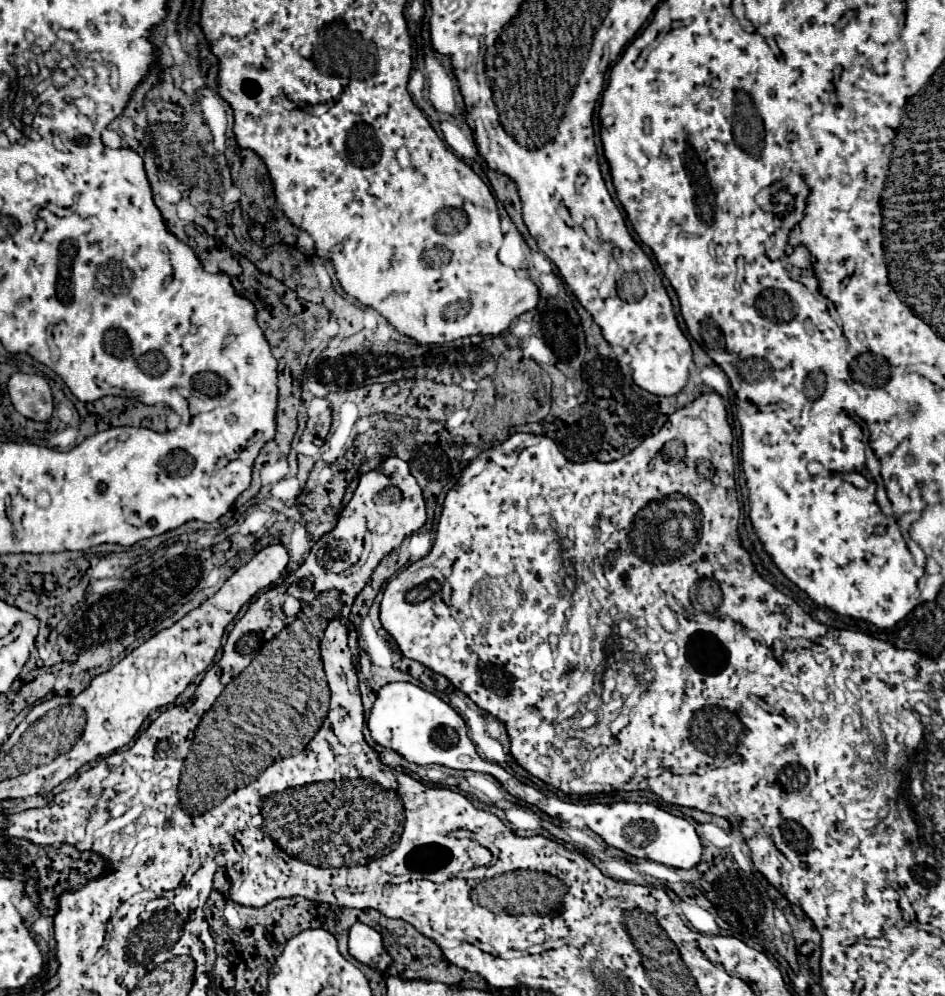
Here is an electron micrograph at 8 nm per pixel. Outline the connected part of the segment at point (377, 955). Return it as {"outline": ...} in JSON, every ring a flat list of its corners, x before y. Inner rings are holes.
{"outline":[[361,922,349,928,349,954,377,970,387,970,391,966,391,956,383,948,381,934]]}

